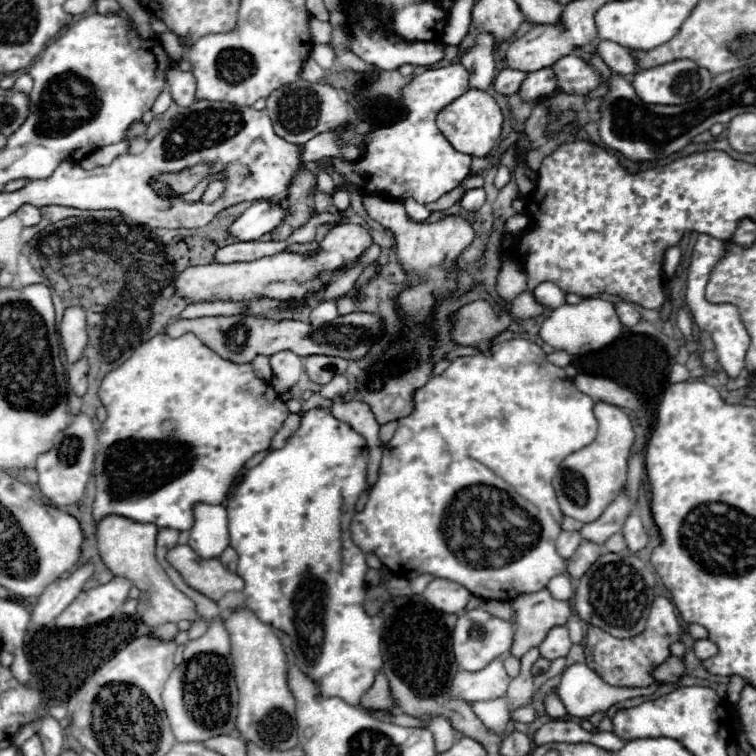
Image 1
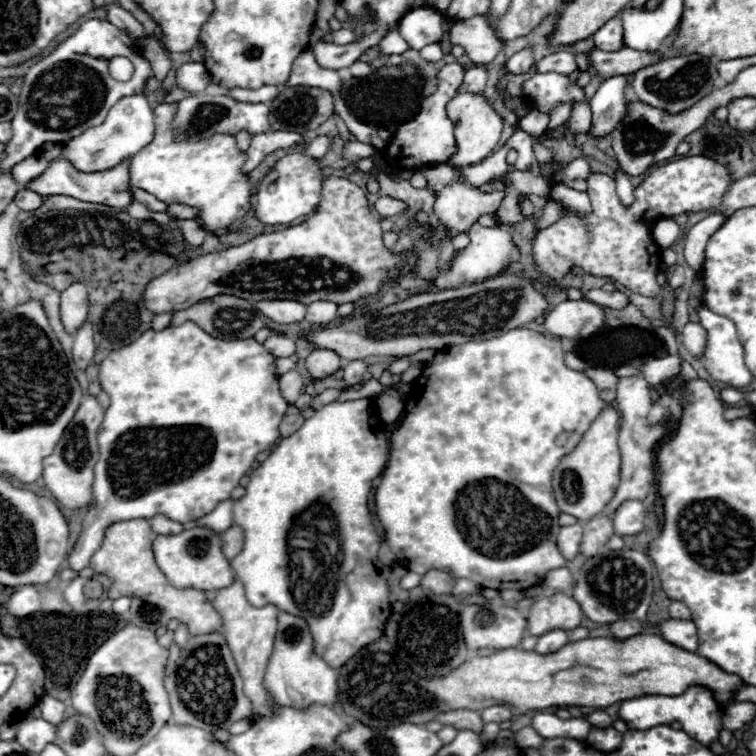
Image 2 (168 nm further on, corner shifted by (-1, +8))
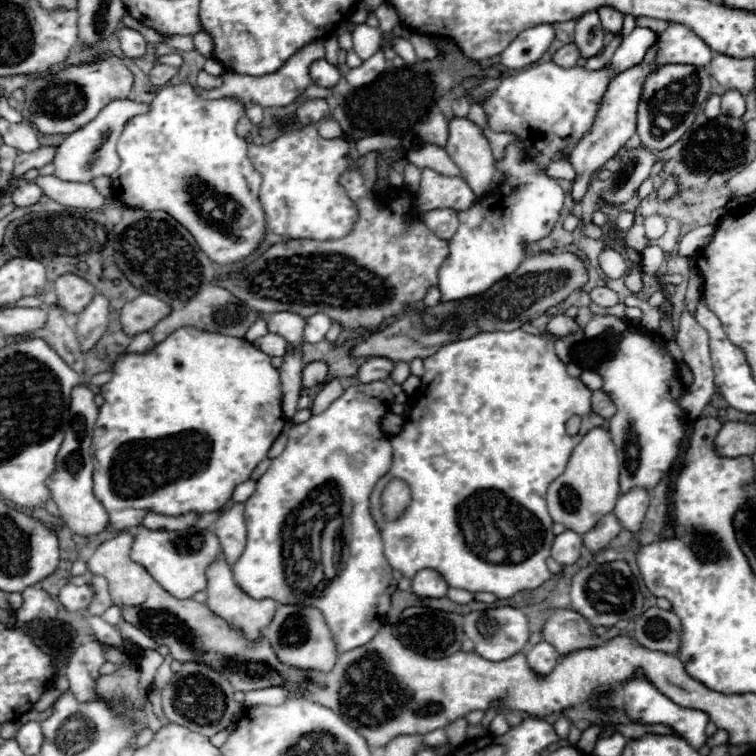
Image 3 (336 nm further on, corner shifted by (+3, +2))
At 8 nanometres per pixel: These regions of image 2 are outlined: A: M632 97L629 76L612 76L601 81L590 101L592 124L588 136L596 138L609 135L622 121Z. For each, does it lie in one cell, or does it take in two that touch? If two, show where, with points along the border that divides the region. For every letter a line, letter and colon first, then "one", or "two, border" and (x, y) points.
A: one

